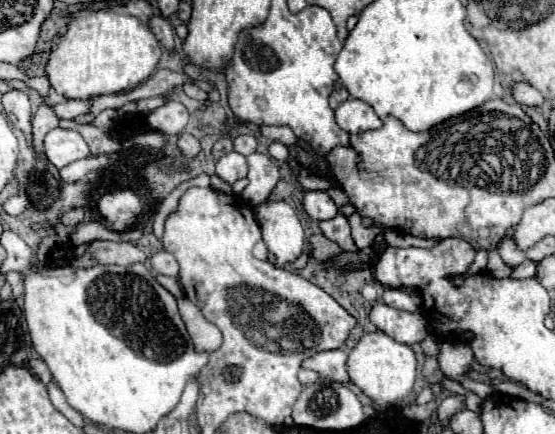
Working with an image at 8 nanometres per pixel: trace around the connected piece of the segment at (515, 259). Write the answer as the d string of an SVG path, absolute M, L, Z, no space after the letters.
M505 236L505 238L501 240L501 246L497 248L497 252L499 252L499 256L503 258L503 262L511 264L513 268L519 266L519 264L525 260L525 252L523 252L521 248L517 248L517 242L515 242L511 236Z

